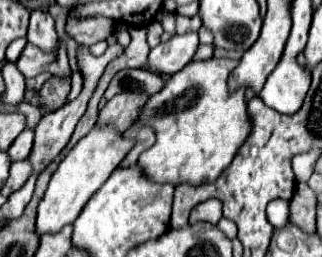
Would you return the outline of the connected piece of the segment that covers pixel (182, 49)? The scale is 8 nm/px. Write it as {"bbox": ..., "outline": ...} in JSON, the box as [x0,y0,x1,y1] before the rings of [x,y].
{"bbox":[148,33,198,75],"outline":[[[198,33],[174,35],[170,41],[156,45],[148,55],[148,67],[160,75],[174,75],[192,61],[198,47]]]}

